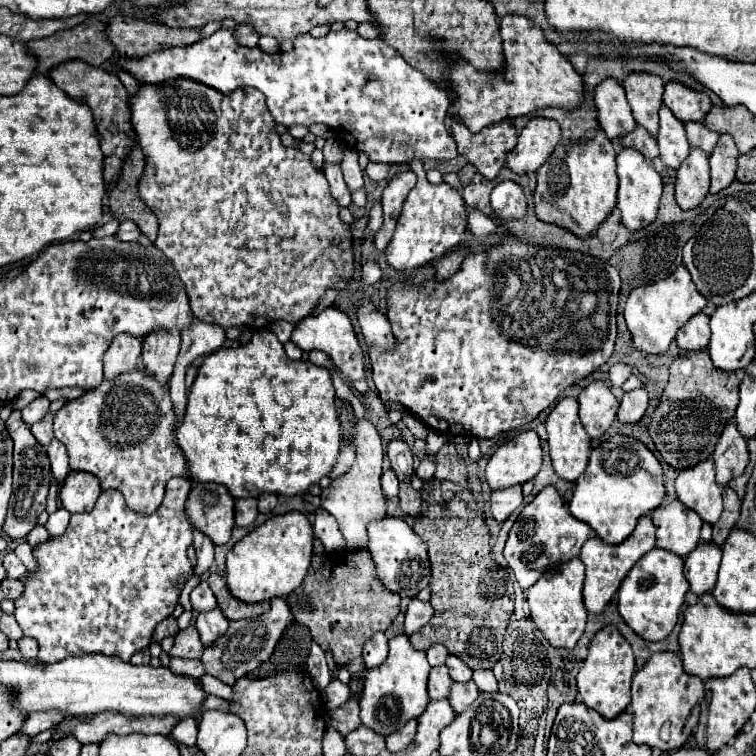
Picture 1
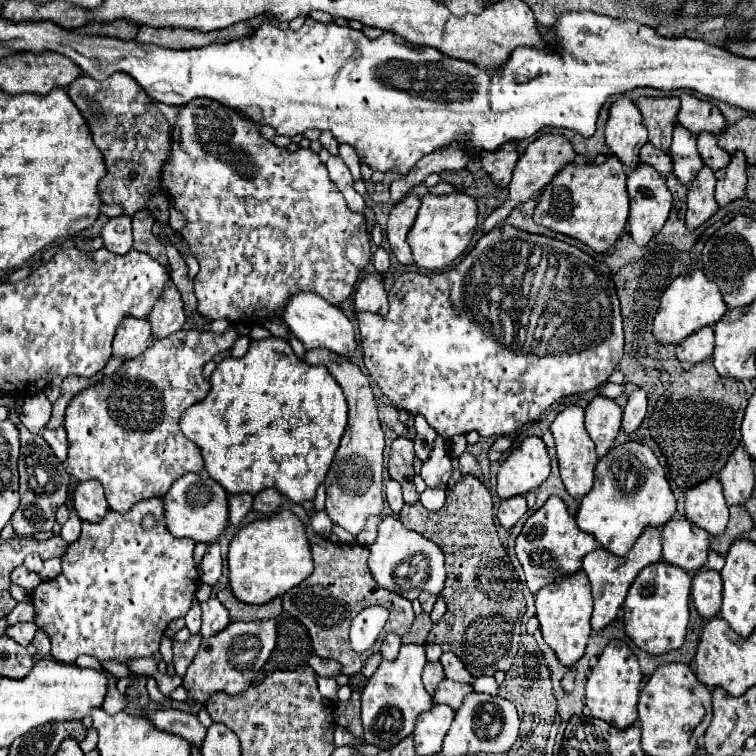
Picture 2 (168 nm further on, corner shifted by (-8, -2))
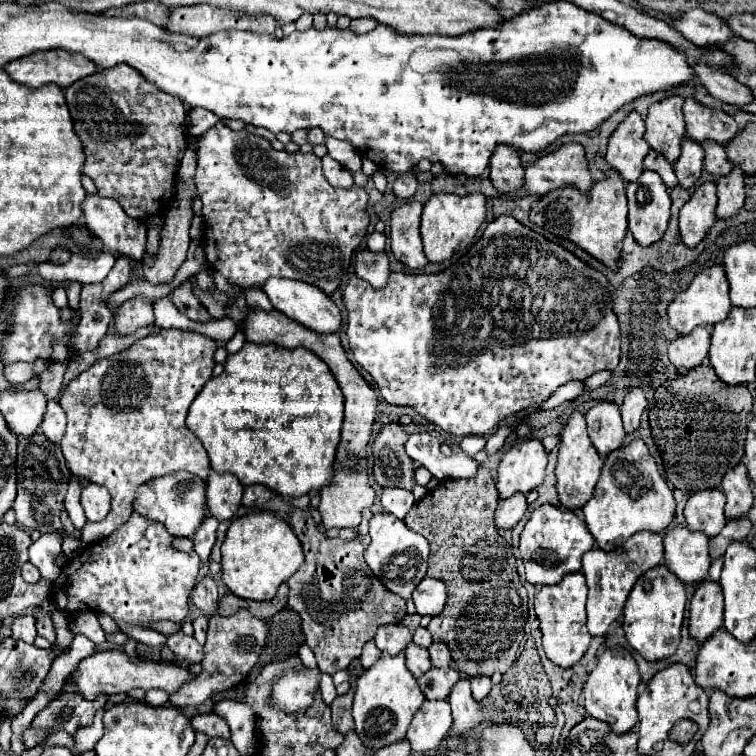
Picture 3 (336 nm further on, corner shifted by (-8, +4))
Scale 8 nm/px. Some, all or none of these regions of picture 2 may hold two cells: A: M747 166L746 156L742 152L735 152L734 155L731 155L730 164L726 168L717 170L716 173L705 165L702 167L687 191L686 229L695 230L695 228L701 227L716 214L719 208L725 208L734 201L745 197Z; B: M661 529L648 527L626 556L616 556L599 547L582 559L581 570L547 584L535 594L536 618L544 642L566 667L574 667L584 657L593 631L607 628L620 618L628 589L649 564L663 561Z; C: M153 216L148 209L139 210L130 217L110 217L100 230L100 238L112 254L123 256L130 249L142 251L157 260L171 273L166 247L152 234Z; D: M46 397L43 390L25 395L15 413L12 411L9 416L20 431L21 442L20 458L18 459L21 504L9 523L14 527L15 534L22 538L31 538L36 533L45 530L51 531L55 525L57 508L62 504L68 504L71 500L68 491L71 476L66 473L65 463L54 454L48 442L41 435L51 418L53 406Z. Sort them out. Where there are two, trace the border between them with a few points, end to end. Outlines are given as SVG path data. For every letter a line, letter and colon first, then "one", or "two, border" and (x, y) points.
A: two, border (715, 173), (714, 198), (719, 207)
B: two, border (581, 570), (587, 576), (590, 585), (592, 610), (589, 623), (593, 630)
C: two, border (131, 217), (132, 233), (133, 248)
D: two, border (19, 406), (18, 421), (32, 433), (40, 434)

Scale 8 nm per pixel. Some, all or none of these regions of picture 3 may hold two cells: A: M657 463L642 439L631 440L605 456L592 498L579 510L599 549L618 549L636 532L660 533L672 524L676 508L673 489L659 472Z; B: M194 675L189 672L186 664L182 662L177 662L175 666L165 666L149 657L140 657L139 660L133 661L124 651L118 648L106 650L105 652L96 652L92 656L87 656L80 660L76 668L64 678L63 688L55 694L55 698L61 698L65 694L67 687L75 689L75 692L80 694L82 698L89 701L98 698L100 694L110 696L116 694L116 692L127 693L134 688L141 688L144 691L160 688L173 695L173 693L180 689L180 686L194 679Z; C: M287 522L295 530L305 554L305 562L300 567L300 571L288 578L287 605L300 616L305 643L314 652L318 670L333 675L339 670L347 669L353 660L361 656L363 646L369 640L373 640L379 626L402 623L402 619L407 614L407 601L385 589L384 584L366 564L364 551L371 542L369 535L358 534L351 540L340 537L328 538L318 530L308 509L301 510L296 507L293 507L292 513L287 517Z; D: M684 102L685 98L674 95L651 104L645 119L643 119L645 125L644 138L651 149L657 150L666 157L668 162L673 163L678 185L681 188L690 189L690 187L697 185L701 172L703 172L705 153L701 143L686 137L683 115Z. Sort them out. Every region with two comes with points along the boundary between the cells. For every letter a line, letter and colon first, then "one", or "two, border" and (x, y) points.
A: one
B: one
C: one
D: two, border (685, 136), (680, 141), (679, 156), (672, 162)

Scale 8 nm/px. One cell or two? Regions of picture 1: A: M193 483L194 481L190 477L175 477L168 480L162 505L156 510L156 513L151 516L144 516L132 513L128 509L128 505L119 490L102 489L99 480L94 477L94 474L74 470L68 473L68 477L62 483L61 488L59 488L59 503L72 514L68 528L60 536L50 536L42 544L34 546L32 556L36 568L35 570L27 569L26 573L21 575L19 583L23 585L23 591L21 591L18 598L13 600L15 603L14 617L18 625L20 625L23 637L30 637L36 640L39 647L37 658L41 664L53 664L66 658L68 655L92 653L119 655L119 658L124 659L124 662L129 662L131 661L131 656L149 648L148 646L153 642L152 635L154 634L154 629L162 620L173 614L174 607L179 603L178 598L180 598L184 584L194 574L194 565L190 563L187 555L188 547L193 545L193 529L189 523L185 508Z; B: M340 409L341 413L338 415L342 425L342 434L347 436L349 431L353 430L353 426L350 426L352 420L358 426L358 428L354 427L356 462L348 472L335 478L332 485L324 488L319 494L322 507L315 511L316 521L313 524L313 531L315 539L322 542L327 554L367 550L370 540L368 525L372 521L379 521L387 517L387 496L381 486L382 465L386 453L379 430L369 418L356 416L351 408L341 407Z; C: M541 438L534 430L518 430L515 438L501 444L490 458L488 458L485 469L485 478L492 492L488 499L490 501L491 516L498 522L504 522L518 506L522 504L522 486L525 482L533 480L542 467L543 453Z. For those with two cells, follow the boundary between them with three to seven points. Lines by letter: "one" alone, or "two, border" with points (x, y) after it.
A: two, border (103, 489), (90, 509), (72, 514)
B: two, border (322, 506), (335, 519), (344, 541), (345, 550)
C: two, border (520, 485), (517, 483), (509, 487), (492, 490)

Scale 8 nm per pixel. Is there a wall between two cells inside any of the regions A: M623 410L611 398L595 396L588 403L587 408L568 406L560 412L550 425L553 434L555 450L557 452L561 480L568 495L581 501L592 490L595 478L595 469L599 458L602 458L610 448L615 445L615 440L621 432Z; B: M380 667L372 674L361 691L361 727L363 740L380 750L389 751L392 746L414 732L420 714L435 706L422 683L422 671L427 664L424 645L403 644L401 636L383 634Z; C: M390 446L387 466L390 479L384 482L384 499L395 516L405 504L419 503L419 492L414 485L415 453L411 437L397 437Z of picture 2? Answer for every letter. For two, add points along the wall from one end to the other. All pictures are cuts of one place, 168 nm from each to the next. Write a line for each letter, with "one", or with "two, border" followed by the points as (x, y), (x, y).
A: two, border (585, 410), (584, 426), (594, 444), (595, 453), (599, 457)
B: two, border (402, 643), (398, 650), (398, 655), (393, 660), (383, 659)
C: two, border (390, 479), (393, 479), (401, 488), (402, 498), (405, 503)

